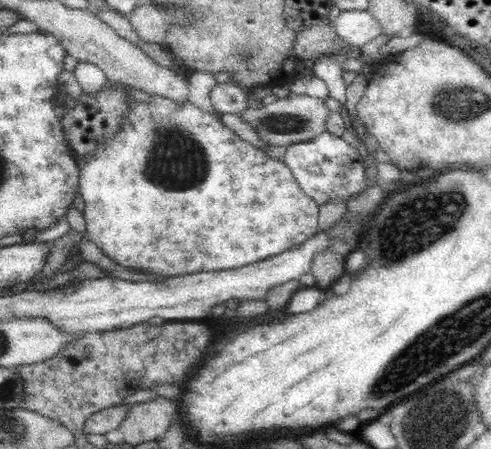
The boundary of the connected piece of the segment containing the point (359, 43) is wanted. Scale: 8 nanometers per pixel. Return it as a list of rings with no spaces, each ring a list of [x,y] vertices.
[[[342,10],[334,25],[337,34],[356,49],[361,49],[364,44],[372,42],[376,36],[383,35],[380,23],[368,11]]]

